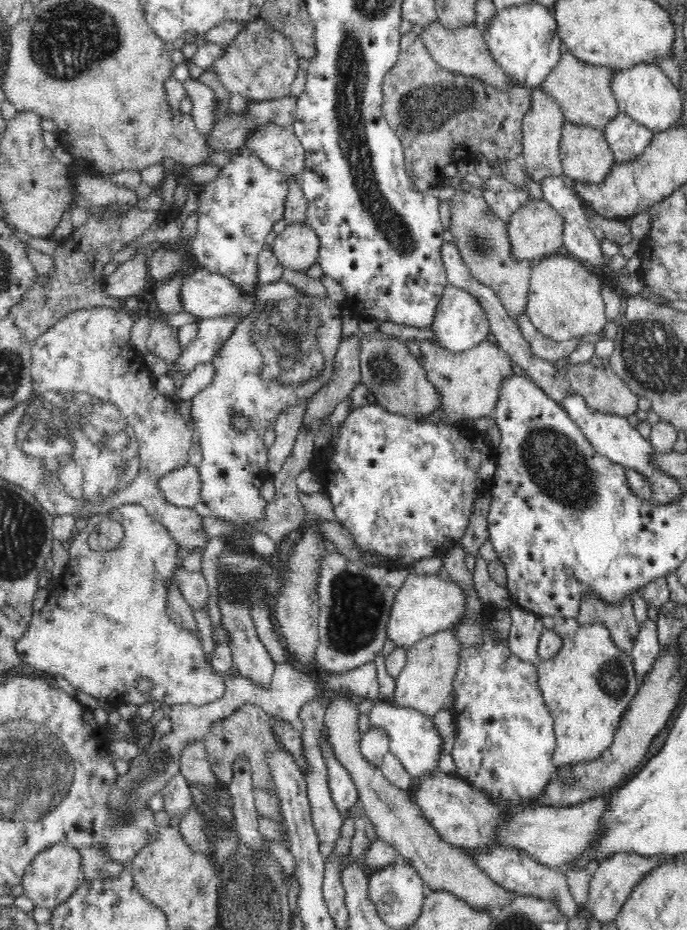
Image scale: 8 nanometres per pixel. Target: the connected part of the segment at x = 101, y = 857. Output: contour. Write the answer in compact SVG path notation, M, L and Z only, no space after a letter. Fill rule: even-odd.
M87 846L80 848L80 869L84 873L85 885L97 884L101 881L120 876L126 865L108 858L103 846Z

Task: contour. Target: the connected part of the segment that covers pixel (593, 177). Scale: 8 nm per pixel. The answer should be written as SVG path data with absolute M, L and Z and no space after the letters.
M565 122L561 135L559 158L564 177L573 182L584 181L592 184L602 182L616 162L602 129Z

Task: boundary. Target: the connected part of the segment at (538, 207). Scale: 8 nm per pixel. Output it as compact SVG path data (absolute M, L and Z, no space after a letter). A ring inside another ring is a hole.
M530 199L518 213L512 215L507 222L509 242L512 254L516 259L531 259L534 263L550 255L556 254L563 245L564 219L550 203L540 199Z

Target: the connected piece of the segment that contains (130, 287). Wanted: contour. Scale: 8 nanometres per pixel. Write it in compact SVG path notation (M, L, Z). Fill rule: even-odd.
M140 253L119 265L103 282L102 289L108 296L124 300L129 296L137 296L144 290L148 278L146 255Z

